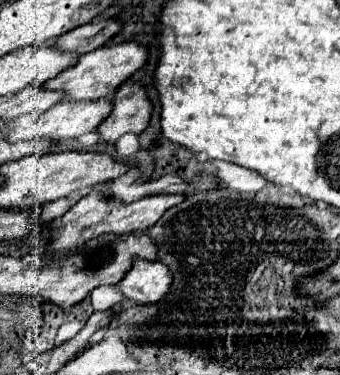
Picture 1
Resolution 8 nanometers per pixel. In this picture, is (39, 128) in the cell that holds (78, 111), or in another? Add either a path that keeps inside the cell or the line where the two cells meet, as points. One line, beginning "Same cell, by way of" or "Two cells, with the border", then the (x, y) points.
Same cell, by way of (67, 124), (51, 126)

